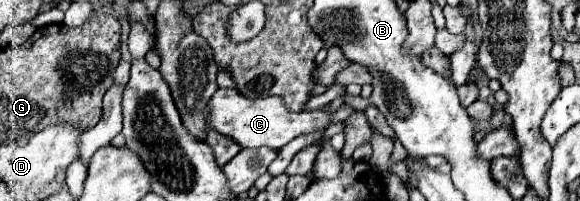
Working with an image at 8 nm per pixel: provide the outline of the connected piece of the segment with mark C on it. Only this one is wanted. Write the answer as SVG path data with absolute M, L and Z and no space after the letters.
M218 89L214 97L210 99L210 117L208 127L214 127L218 133L224 133L232 137L240 147L272 147L282 149L286 143L300 135L318 133L324 131L336 111L344 105L344 101L338 97L332 103L316 109L316 111L290 111L286 103L278 97L262 97L262 99L248 99L236 89Z

